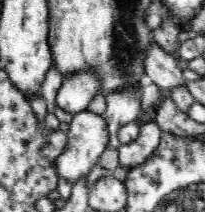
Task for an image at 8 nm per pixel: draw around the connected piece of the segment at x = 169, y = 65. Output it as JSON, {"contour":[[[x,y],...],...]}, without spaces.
{"contour":[[[153,44],[151,51],[147,53],[147,59],[145,59],[145,68],[148,72],[147,79],[161,89],[169,91],[178,85],[185,85],[187,80],[183,78],[181,70],[177,66],[176,58],[167,54],[161,46]]]}

